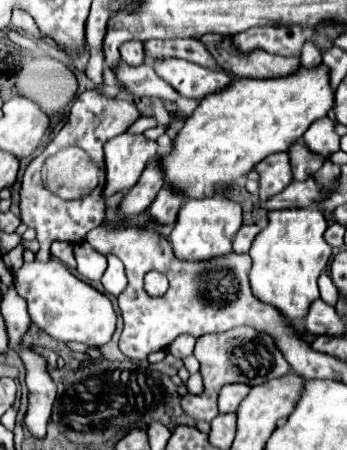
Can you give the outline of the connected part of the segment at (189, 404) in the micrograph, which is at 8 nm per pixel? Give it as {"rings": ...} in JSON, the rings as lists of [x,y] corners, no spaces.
{"rings":[[[239,327],[227,333],[211,333],[207,337],[199,337],[195,345],[195,357],[201,363],[201,377],[205,389],[203,395],[185,395],[181,407],[196,421],[211,422],[217,417],[217,395],[225,383],[259,385],[283,377],[289,371],[289,365],[279,353],[275,341],[269,335],[259,333],[251,327]]]}

